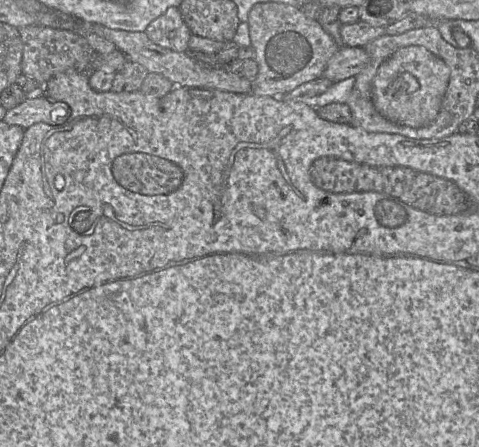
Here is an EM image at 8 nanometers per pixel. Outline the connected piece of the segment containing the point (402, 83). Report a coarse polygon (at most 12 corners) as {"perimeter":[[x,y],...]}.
{"perimeter":[[421,46],[378,68],[372,103],[419,128],[441,108],[450,69]]}

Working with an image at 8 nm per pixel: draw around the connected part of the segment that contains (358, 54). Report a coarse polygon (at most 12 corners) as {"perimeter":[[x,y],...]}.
{"perimeter":[[341,47],[322,77],[336,83],[368,65],[363,47]]}

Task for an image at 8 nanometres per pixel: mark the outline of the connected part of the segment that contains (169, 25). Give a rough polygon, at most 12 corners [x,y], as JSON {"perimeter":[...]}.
{"perimeter":[[169,7],[145,33],[155,44],[187,52],[192,35],[179,7]]}

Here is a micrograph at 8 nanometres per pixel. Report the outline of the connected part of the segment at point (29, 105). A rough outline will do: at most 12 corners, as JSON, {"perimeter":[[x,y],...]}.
{"perimeter":[[27,95],[3,121],[26,130],[40,122],[59,126],[66,103]]}

